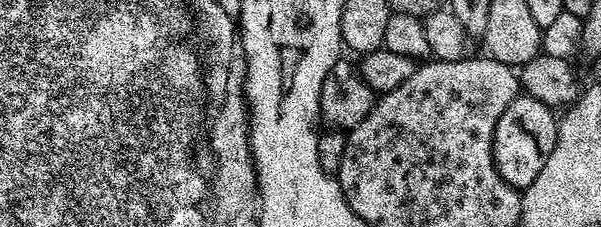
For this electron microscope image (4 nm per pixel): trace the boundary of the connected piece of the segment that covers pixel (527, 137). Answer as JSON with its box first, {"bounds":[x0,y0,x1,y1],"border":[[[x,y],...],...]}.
{"bounds":[492,95,558,191],"border":[[[521,95],[502,111],[502,119],[498,119],[498,127],[494,127],[492,154],[498,175],[506,183],[510,183],[521,191],[528,189],[534,179],[538,179],[538,171],[550,159],[550,151],[554,151],[556,142],[556,126],[558,117],[553,106],[542,103],[538,99]]]}

